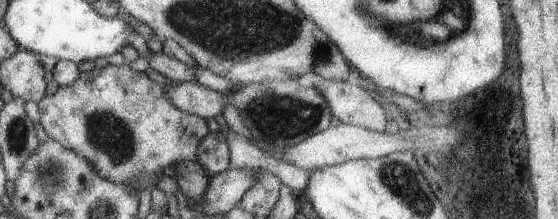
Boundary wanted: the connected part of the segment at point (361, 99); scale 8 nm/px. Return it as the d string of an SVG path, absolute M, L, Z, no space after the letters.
M317 76L313 87L318 91L327 102L331 116L340 120L342 125L354 125L371 131L391 130L392 125L389 121L389 114L383 109L375 96L369 90L363 89L360 85L354 85L348 81L331 81Z

